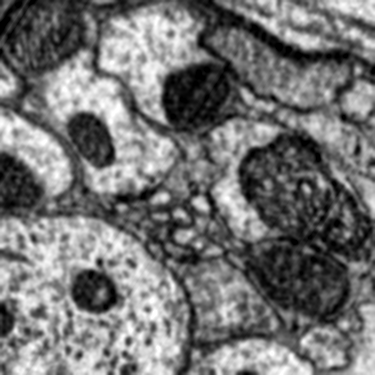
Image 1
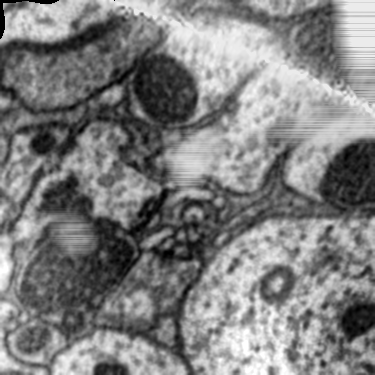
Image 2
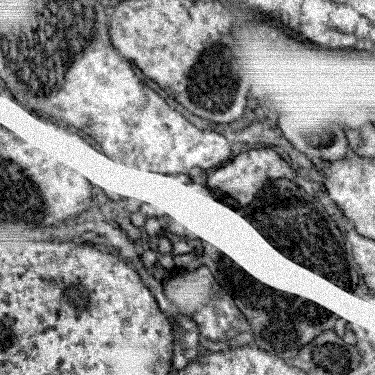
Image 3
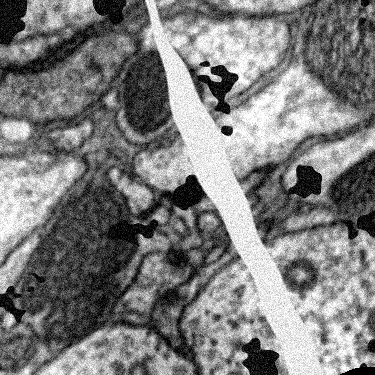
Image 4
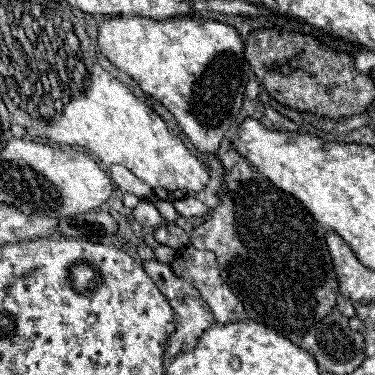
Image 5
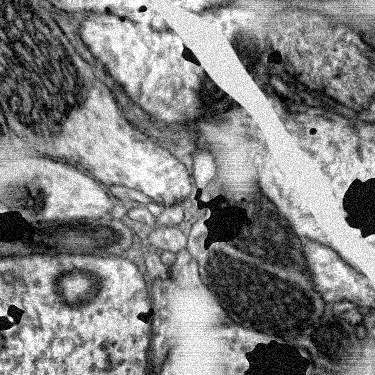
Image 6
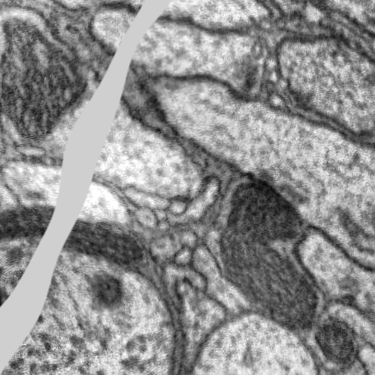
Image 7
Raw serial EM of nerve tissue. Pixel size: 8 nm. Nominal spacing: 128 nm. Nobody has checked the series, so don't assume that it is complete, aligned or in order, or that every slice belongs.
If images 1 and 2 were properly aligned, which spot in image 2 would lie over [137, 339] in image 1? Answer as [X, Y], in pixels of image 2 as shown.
[230, 336]

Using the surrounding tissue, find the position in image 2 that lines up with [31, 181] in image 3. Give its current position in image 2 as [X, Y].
[329, 165]

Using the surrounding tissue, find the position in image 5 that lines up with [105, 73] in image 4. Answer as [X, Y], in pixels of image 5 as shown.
[260, 71]

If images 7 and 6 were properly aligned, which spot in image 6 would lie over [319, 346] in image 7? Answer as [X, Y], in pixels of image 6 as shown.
[312, 342]

